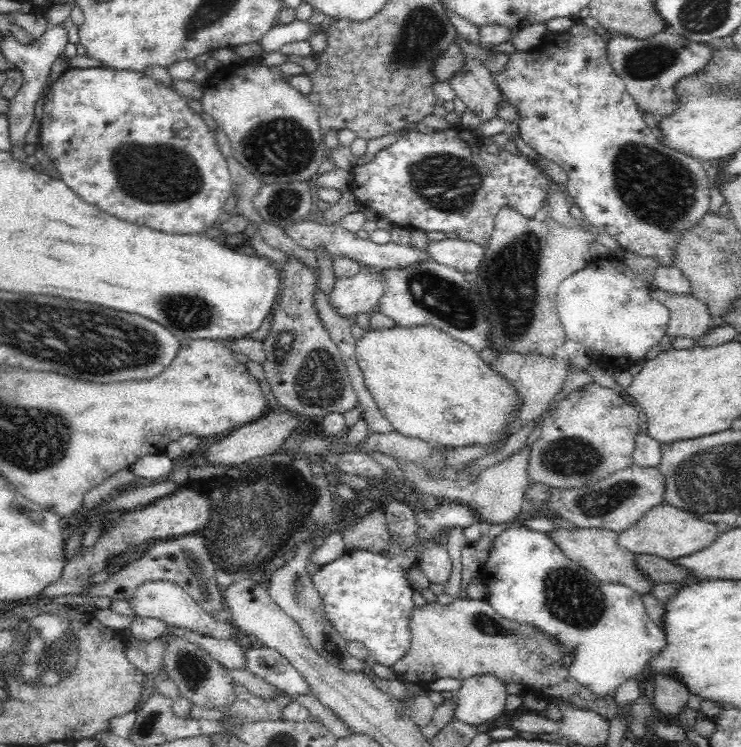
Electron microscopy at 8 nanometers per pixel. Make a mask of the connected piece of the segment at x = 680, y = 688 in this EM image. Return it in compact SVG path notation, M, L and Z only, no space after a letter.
M658 674L653 682L651 704L658 713L664 714L672 722L686 707L689 692L684 684L680 684L673 676Z

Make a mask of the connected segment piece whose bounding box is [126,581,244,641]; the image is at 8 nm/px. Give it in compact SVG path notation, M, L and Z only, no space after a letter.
M148 581L135 588L135 593L126 599L134 618L154 618L166 625L196 630L206 636L220 639L243 641L239 631L232 625L217 617L212 617L202 610L194 599L181 587L170 581Z

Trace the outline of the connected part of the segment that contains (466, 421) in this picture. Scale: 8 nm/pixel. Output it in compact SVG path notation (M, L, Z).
M432 325L373 328L355 339L355 359L365 385L393 430L403 436L420 438L438 449L465 449L468 445L497 446L505 427L516 421L522 398L509 379L502 378L480 360L465 342Z

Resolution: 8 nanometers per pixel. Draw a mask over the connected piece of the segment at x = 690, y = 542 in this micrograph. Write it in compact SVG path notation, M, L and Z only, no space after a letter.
M662 503L649 510L631 527L617 533L617 543L632 554L651 554L662 559L674 560L704 550L718 534L714 523L704 522L685 510Z

